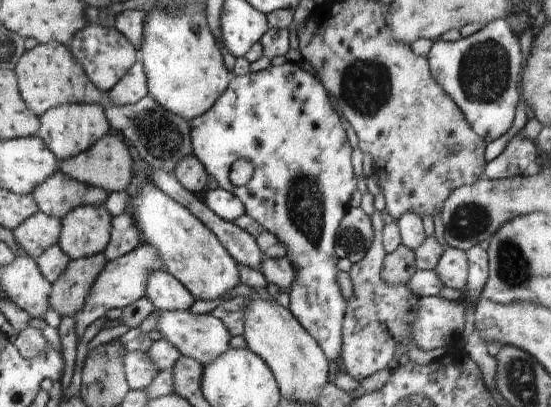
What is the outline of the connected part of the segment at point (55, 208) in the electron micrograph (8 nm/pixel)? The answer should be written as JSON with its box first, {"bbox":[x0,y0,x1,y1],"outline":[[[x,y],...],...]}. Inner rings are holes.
{"bbox":[31,171,108,220],"outline":[[[59,171],[47,177],[31,195],[38,203],[38,212],[60,220],[80,206],[103,206],[108,197],[107,190],[71,179]]]}

